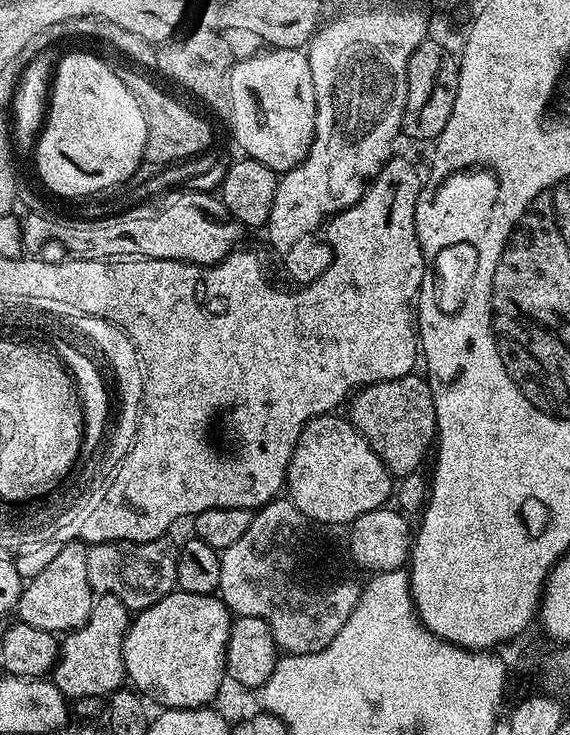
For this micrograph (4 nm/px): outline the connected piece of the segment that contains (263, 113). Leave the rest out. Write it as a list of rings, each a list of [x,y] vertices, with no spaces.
[[[274,48],[261,50],[245,60],[237,60],[228,77],[232,80],[229,100],[236,108],[236,133],[240,141],[237,149],[249,160],[262,162],[271,172],[283,174],[301,164],[308,156],[316,133],[316,95],[314,78],[310,78],[310,62],[299,48]]]

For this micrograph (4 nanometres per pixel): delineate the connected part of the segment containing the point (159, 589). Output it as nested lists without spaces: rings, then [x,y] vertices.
[[[161,538],[141,544],[115,540],[91,545],[86,558],[86,578],[93,593],[118,598],[129,610],[149,608],[154,602],[166,598],[176,588],[177,549],[171,548],[168,542]]]

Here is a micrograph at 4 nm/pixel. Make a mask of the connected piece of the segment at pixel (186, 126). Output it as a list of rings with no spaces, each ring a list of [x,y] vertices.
[[[120,72],[124,85],[136,96],[136,101],[142,106],[146,118],[146,146],[144,160],[152,164],[171,166],[179,164],[192,157],[207,153],[213,147],[213,125],[195,116],[190,116],[189,105],[167,96],[158,85],[136,72]]]

